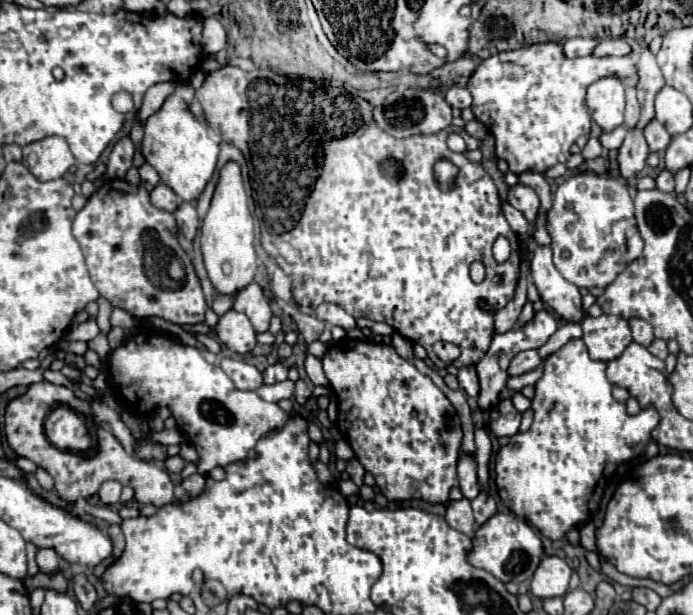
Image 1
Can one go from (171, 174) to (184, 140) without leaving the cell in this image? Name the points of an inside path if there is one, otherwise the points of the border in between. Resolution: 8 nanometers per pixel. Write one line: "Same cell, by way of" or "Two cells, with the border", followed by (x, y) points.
Same cell, by way of (173, 174), (172, 155)

